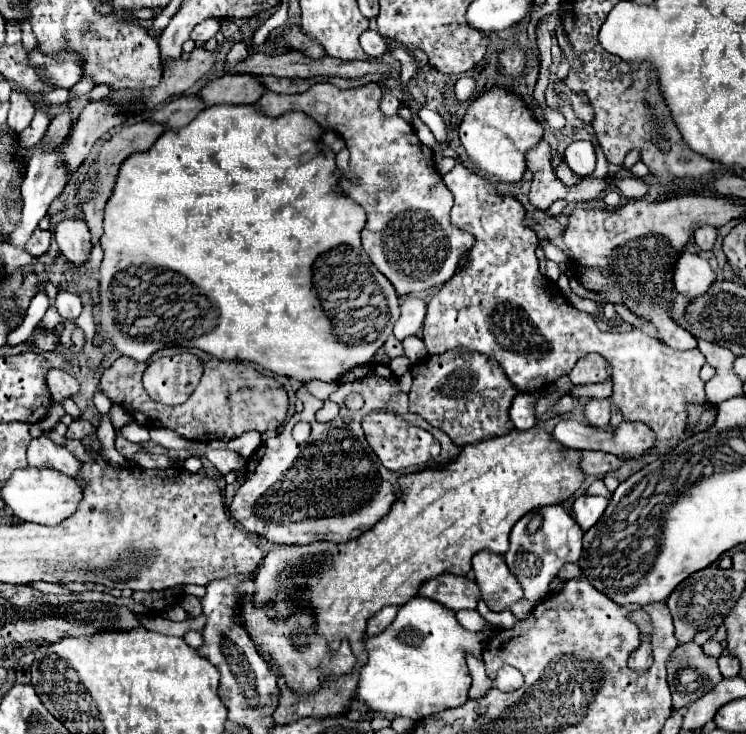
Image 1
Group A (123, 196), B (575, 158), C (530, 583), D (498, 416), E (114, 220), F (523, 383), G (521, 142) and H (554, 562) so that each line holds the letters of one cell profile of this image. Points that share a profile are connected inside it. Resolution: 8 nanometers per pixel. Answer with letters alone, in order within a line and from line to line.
A E
B
C H
D
F
G

